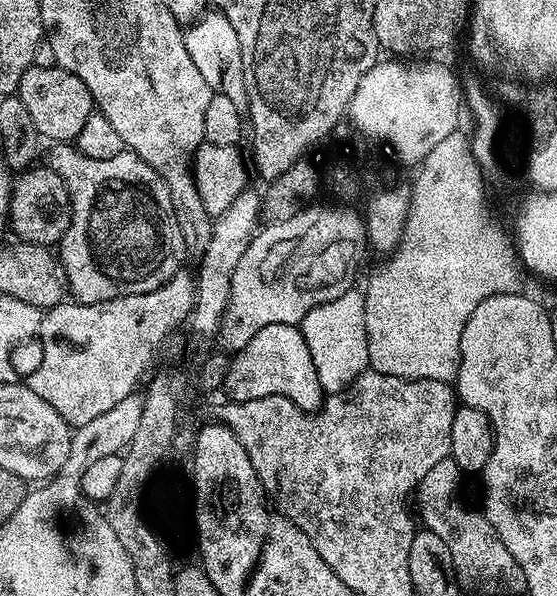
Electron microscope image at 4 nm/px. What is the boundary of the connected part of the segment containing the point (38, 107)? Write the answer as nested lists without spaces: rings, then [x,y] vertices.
[[[32,64],[23,76],[17,91],[17,97],[29,112],[29,120],[37,135],[44,134],[55,144],[70,143],[81,132],[85,120],[93,113],[93,103],[89,88],[73,72],[64,70],[58,64],[39,66]]]

